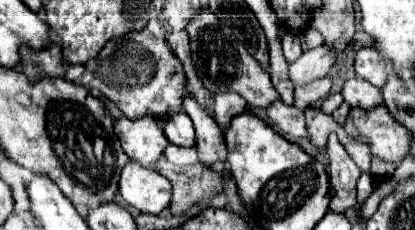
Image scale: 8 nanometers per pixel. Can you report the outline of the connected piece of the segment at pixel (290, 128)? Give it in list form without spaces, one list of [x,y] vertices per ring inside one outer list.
[[[276,99],[274,103],[270,103],[266,107],[266,115],[268,119],[278,125],[278,129],[288,135],[288,137],[294,137],[294,139],[302,139],[308,135],[306,131],[306,125],[304,125],[304,113],[300,113],[298,109],[294,107],[288,107],[284,105],[280,99]]]

